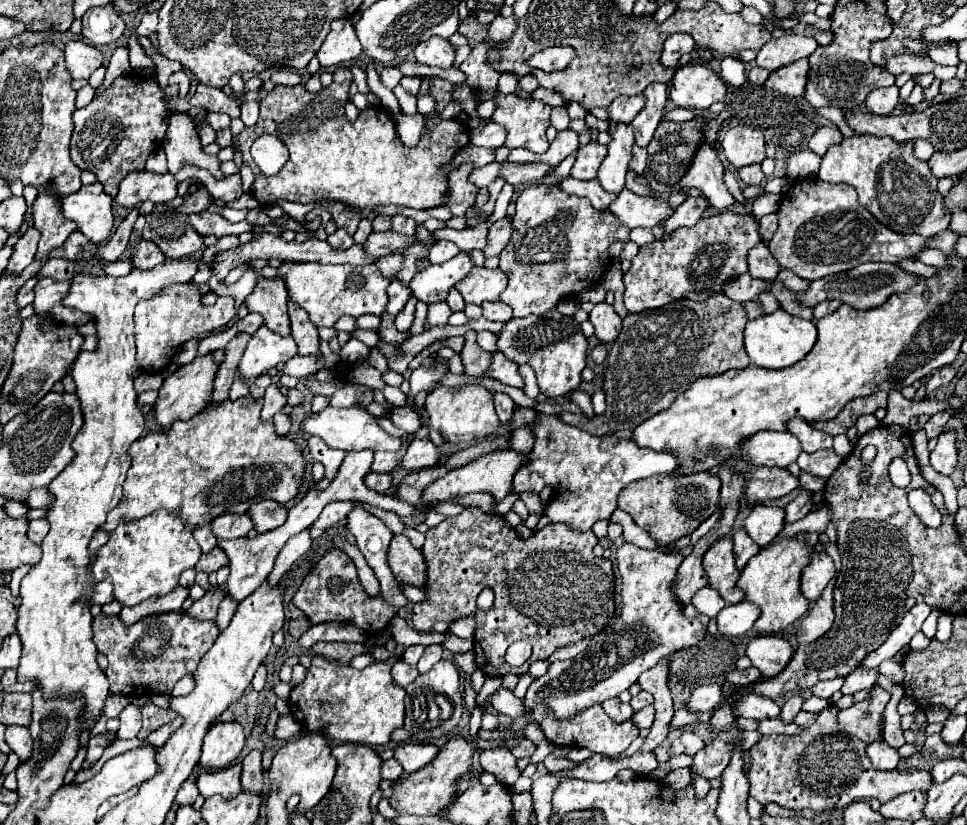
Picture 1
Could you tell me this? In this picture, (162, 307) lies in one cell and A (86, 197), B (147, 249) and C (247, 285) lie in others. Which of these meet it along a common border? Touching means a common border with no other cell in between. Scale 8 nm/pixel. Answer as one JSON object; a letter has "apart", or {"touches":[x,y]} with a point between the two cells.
{"A":"apart","B":"apart","C":{"touches":[233,299]}}

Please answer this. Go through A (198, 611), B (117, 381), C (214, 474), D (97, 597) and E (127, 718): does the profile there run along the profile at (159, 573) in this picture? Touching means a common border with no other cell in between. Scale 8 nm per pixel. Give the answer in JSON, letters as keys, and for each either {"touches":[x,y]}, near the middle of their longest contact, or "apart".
{"A":"apart","B":{"touches":[92,573]},"C":{"touches":[158,511]},"D":{"touches":[112,586]},"E":"apart"}

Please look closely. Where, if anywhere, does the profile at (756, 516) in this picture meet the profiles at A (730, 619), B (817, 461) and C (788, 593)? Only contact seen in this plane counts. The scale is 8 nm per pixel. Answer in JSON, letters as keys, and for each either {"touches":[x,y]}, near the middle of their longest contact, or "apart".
{"A":"apart","B":"apart","C":{"touches":[769,543]}}

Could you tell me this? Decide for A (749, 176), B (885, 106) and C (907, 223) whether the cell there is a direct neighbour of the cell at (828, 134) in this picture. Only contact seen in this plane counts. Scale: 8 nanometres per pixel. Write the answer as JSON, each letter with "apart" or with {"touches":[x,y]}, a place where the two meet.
{"A":"apart","B":"apart","C":{"touches":[830,145]}}

